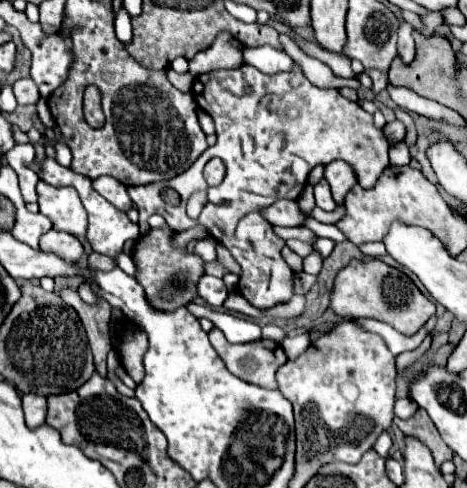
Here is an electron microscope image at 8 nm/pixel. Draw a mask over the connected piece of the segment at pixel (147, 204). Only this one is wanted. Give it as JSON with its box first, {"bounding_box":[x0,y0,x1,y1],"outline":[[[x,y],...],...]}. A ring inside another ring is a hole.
{"bounding_box":[128,63,390,309],"outline":[[[294,63],[290,71],[276,75],[264,75],[252,65],[210,71],[194,79],[192,95],[198,107],[214,119],[218,141],[214,147],[208,147],[182,175],[176,175],[168,181],[128,187],[128,195],[140,213],[140,231],[142,235],[146,233],[146,219],[154,213],[162,215],[174,231],[186,231],[194,225],[204,225],[242,267],[238,293],[250,305],[256,309],[270,309],[278,303],[286,303],[294,295],[292,269],[280,255],[280,249],[286,243],[274,235],[272,225],[260,215],[260,209],[268,207],[276,199],[298,199],[306,187],[308,173],[316,165],[328,165],[336,159],[352,165],[358,185],[370,189],[380,173],[390,165],[390,143],[384,133],[376,129],[370,113],[358,107],[358,103],[344,99],[338,89],[314,87],[298,63]],[[270,93],[276,93],[276,105],[264,109],[262,97]],[[214,157],[222,159],[226,177],[218,187],[208,187],[202,171],[204,165]],[[164,187],[172,187],[180,195],[178,205],[164,203],[160,195]],[[202,189],[208,191],[208,203],[204,205],[198,219],[190,219],[186,213],[186,201],[194,191]]]}

